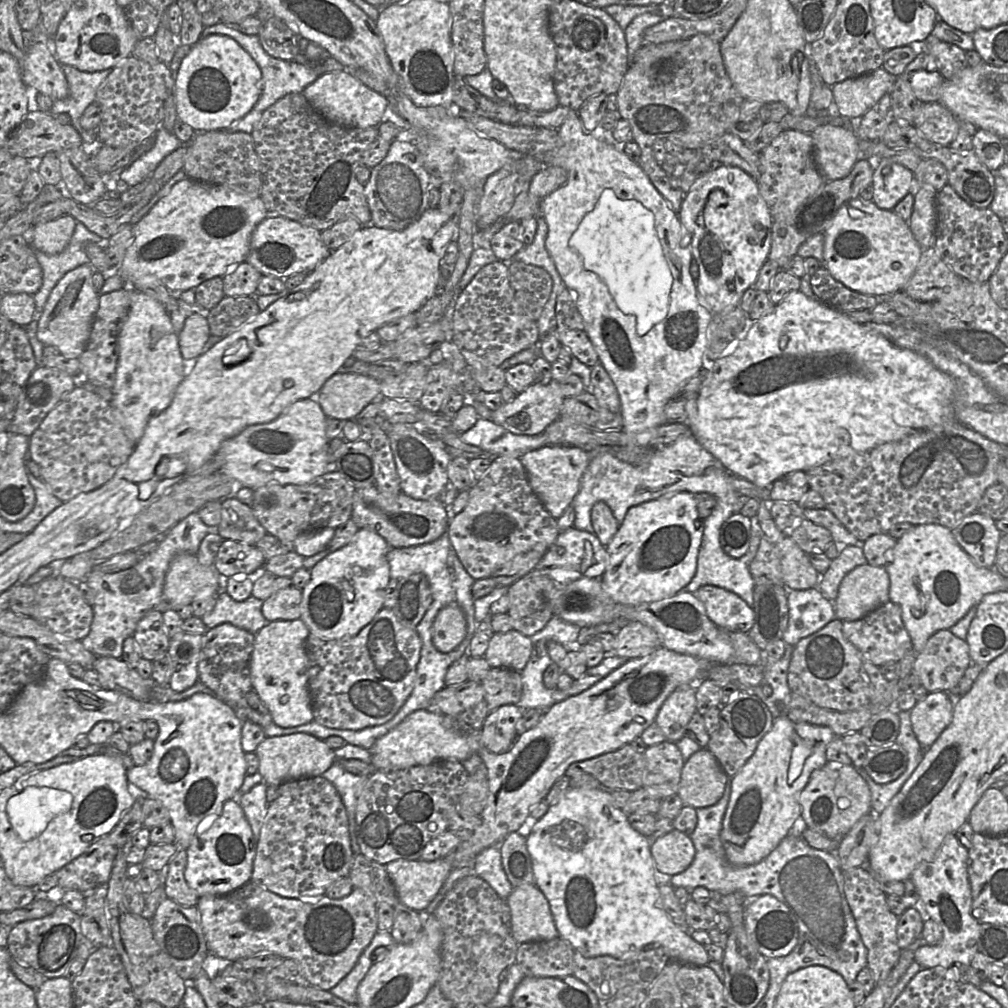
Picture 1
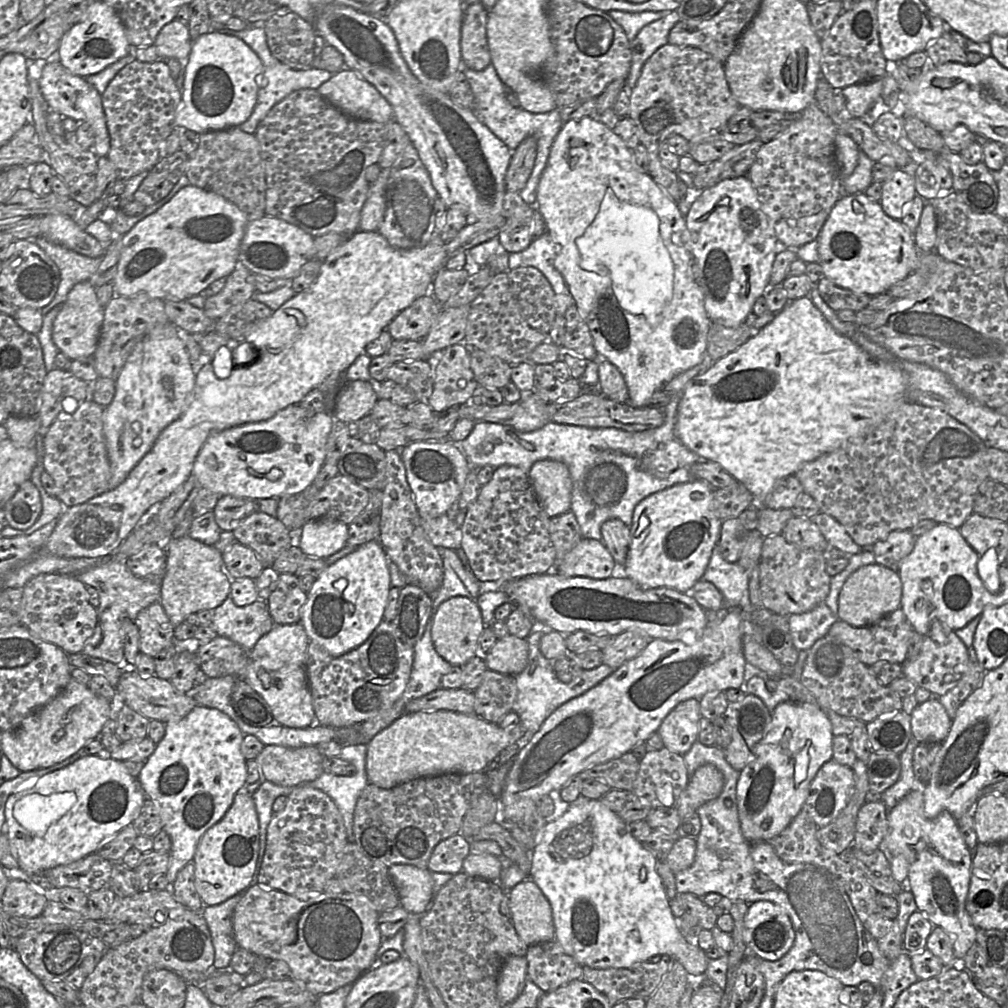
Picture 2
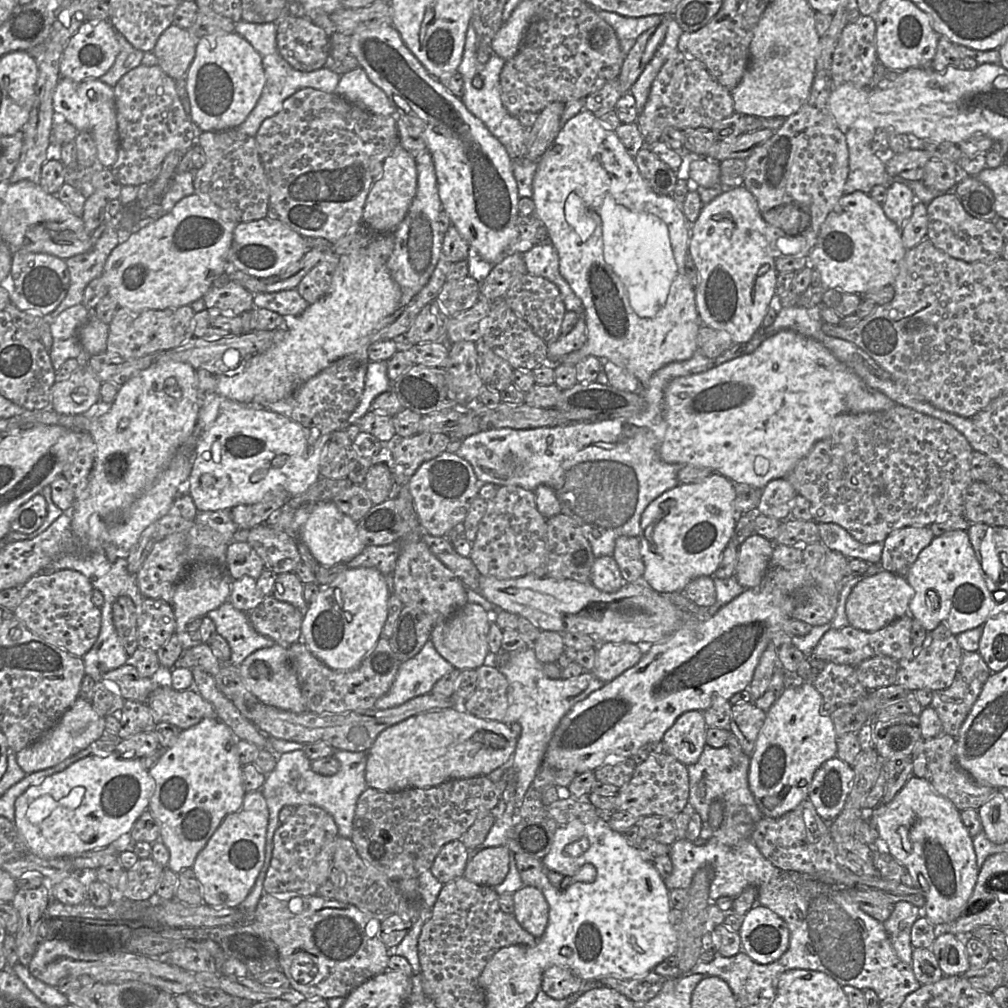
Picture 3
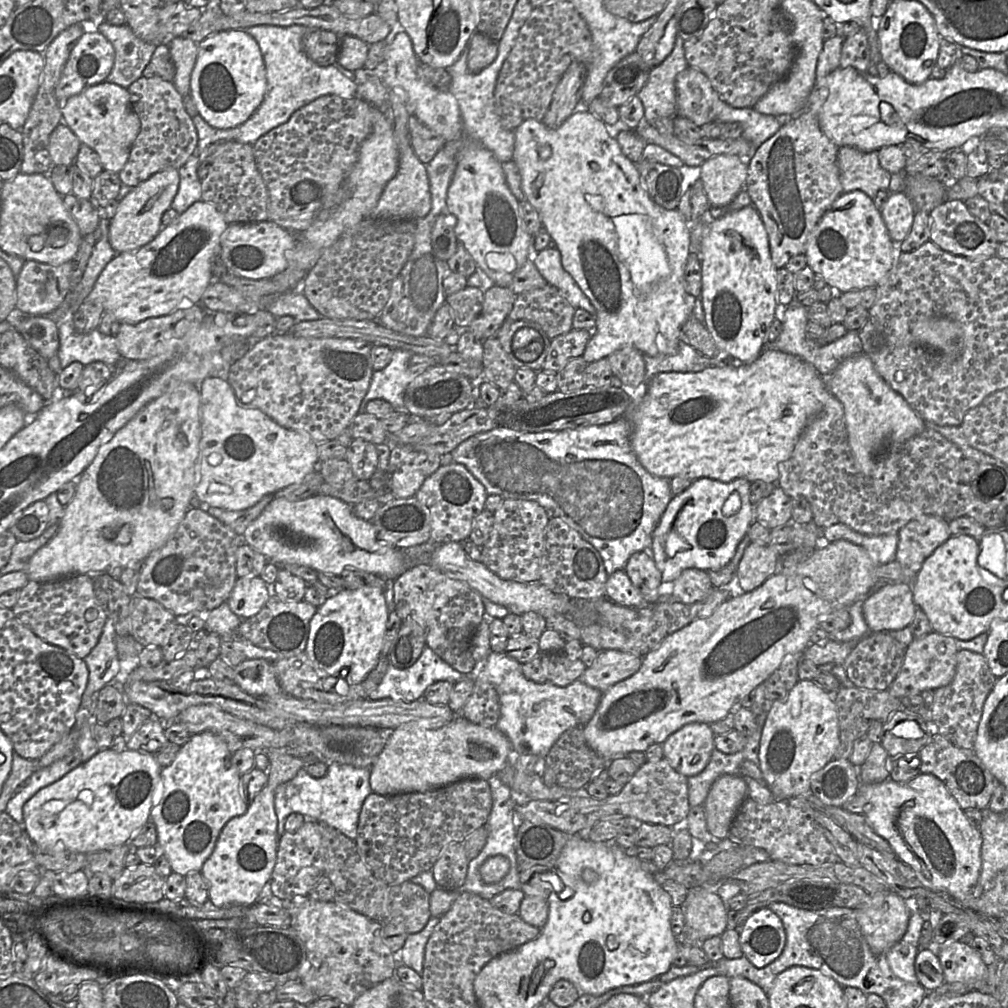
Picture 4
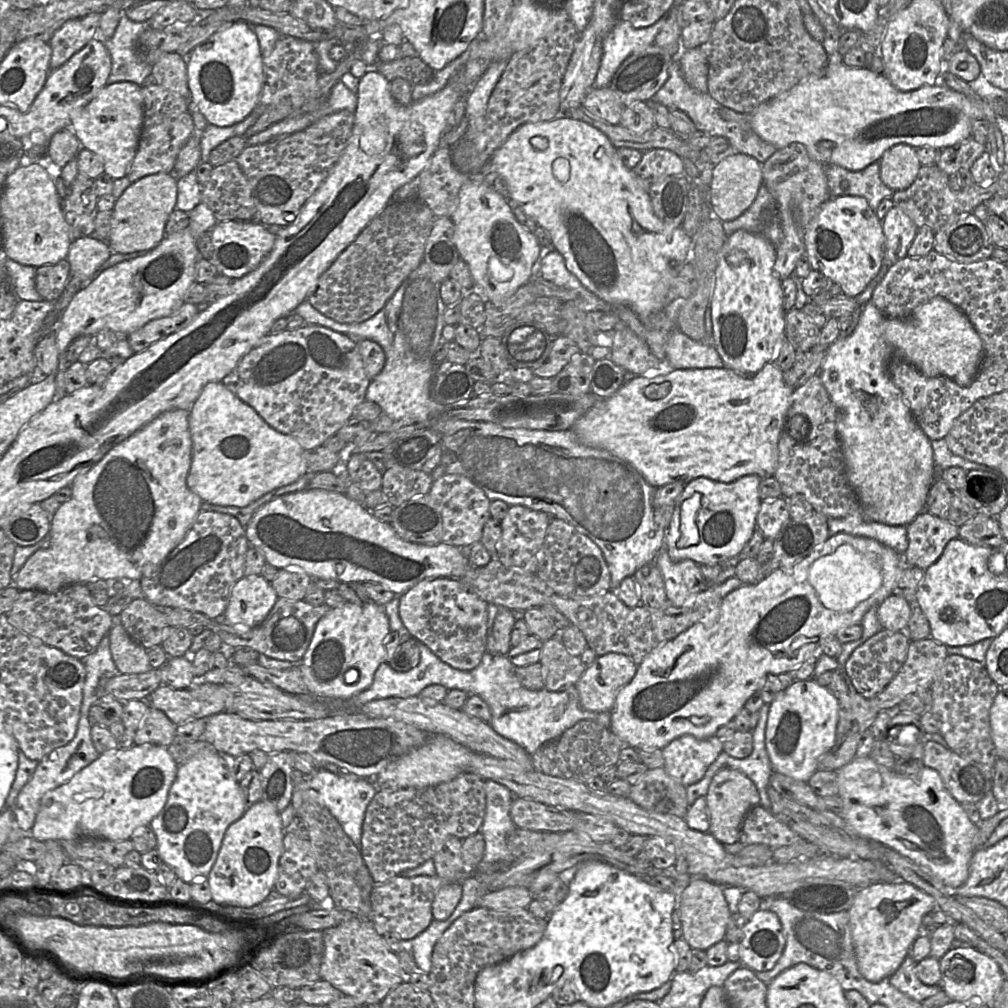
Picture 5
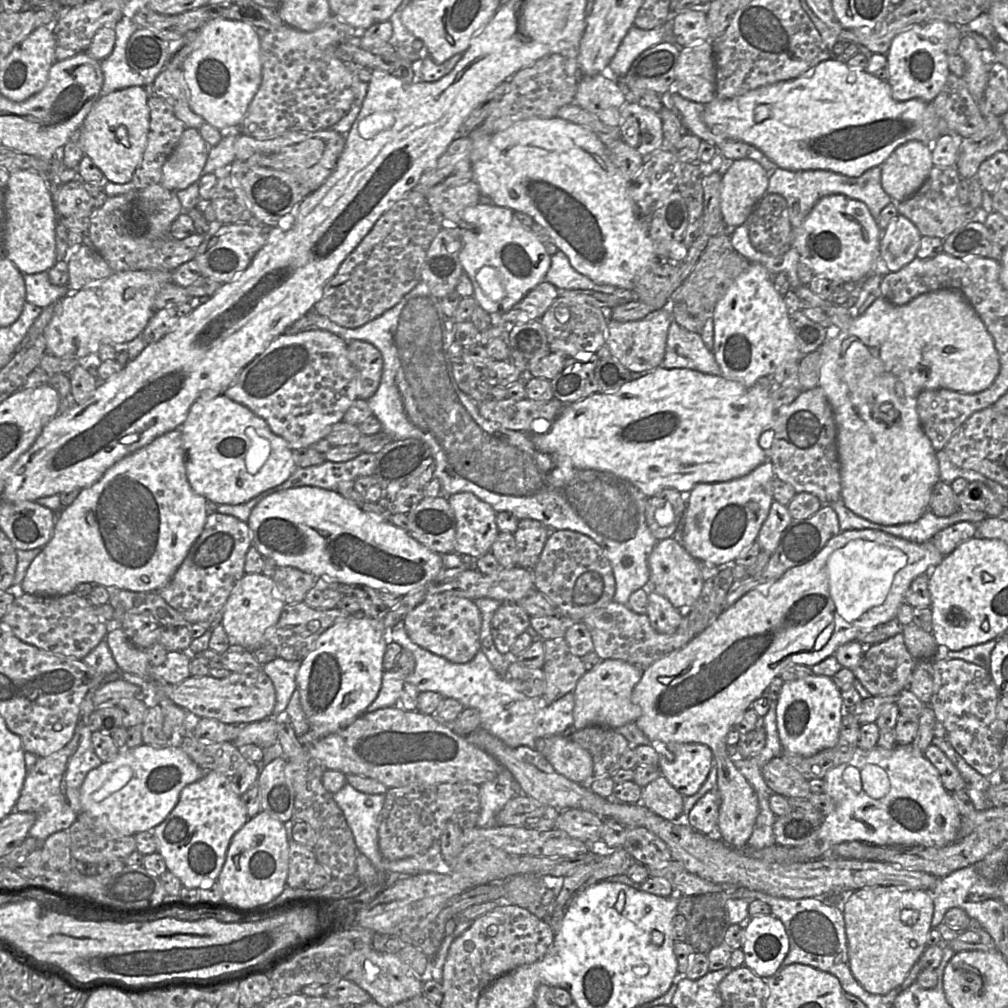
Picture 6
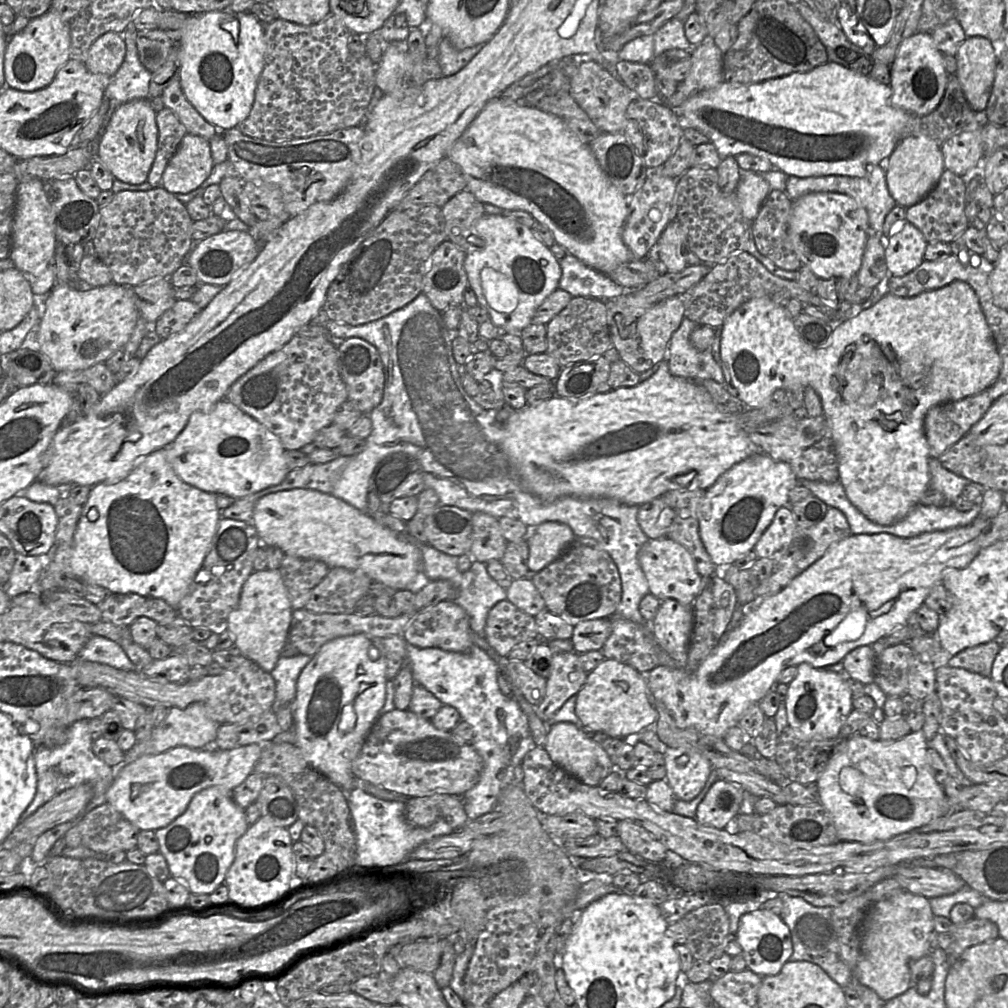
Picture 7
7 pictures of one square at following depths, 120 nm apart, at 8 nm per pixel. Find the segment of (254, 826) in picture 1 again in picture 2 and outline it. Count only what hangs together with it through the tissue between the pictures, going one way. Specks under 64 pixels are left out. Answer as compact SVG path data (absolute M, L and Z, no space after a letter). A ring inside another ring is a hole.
M264 781L259 788L252 794L252 798L255 804L256 812L259 821L259 854L256 862L256 870L253 875L251 885L258 884L257 875L263 860L265 848L266 848L266 832L269 822L271 821L274 812L272 805L274 800L278 796L288 796L294 787L291 786L279 786L269 781Z

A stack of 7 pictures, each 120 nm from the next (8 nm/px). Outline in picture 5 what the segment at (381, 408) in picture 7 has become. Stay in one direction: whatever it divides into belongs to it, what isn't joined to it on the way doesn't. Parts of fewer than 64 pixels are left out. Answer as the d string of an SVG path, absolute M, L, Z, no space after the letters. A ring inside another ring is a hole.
M424 261L401 283L395 293L376 314L360 323L340 323L323 315L307 300L293 313L300 315L305 325L319 325L344 334L351 339L368 339L378 343L386 361L381 372L370 380L365 399L375 402L392 420L413 417L427 420L434 415L436 402L431 398L430 387L437 365L434 354L442 350L442 329L446 305L440 294L440 283ZM467 420L439 421L429 428L439 431L442 435L441 464L444 466L446 474L458 474L465 476L475 485L477 485L490 501L501 500L509 506L521 505L531 510L545 512L549 514L551 518L558 518L567 522L592 540L601 550L607 563L611 576L611 590L609 591L613 591L615 588L617 588L625 577L632 577L632 575L640 567L653 563L660 549L664 547L665 530L656 523L652 505L655 488L652 487L629 463L617 458L607 450L583 444L577 438L572 429L547 431L528 430L524 428L504 428L491 422Z

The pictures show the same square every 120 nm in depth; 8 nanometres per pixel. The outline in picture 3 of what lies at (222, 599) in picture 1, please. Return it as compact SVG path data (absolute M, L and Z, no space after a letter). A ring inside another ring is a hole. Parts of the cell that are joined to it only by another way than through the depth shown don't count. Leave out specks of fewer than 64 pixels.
M229 600L207 615L214 622L217 633L228 642L230 663L236 667L253 652L276 644L259 634L251 624L249 613L234 608Z

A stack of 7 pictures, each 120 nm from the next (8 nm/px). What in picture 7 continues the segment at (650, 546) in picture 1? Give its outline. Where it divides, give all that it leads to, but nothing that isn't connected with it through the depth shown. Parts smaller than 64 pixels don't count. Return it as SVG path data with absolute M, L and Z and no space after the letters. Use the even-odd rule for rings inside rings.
M764 453L753 454L723 473L706 490L697 509L700 538L712 562L716 566L732 565L733 562L752 550L762 533L771 524L776 511L781 507L790 506L788 494L798 482L788 463L774 460Z

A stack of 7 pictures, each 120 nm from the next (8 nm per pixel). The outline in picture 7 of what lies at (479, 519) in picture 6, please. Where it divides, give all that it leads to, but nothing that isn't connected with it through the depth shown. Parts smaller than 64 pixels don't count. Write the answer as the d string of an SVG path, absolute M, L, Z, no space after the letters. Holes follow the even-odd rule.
M484 512L472 513L472 545L469 555L474 561L500 561L507 541L502 535L498 518Z

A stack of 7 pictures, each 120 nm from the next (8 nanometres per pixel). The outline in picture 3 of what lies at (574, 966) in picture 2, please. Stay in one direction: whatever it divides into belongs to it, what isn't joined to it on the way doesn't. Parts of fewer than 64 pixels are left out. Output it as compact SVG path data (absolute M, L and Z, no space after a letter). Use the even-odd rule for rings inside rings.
M553 965L543 972L541 989L554 999L565 999L575 994L583 982L568 968Z

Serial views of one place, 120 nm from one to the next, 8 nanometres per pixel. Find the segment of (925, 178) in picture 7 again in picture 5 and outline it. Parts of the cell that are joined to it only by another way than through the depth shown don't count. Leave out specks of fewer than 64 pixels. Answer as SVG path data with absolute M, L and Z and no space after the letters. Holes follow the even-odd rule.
M896 144L887 149L879 160L880 178L893 191L908 188L917 178L921 163L915 148Z

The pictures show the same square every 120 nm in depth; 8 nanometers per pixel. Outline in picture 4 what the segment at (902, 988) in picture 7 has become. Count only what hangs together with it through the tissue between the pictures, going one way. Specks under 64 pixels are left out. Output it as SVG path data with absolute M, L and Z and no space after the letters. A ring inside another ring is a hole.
M891 890L872 895L866 905L856 909L861 932L875 955L886 954L903 938L910 913L905 899Z

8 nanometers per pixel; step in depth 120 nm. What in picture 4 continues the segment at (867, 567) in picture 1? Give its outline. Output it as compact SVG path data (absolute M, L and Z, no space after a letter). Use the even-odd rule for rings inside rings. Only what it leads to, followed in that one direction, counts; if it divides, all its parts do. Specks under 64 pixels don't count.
M887 583L863 603L863 615L870 631L903 629L909 626L915 609L911 585L905 583Z

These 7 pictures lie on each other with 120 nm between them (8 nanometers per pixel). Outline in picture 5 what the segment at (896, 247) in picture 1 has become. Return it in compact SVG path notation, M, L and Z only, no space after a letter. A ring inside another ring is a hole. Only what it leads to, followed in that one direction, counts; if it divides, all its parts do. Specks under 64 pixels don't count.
M842 195L824 202L807 227L804 245L811 268L838 283L851 297L865 289L885 259L882 221L861 196Z

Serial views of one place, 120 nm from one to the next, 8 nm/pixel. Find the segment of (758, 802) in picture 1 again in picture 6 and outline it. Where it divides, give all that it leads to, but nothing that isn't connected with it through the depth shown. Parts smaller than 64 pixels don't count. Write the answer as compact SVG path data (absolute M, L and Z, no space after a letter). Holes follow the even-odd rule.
M812 672L797 680L784 681L776 704L777 731L783 749L808 757L836 745L843 708L841 690L829 676Z

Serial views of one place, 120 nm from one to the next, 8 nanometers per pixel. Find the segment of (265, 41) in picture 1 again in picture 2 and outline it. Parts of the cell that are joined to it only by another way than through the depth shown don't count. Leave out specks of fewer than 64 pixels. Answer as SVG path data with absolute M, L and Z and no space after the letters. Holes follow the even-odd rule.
M279 7L277 12L261 25L266 33L269 50L277 60L294 70L313 68L317 36L314 26L286 8L288 7Z

